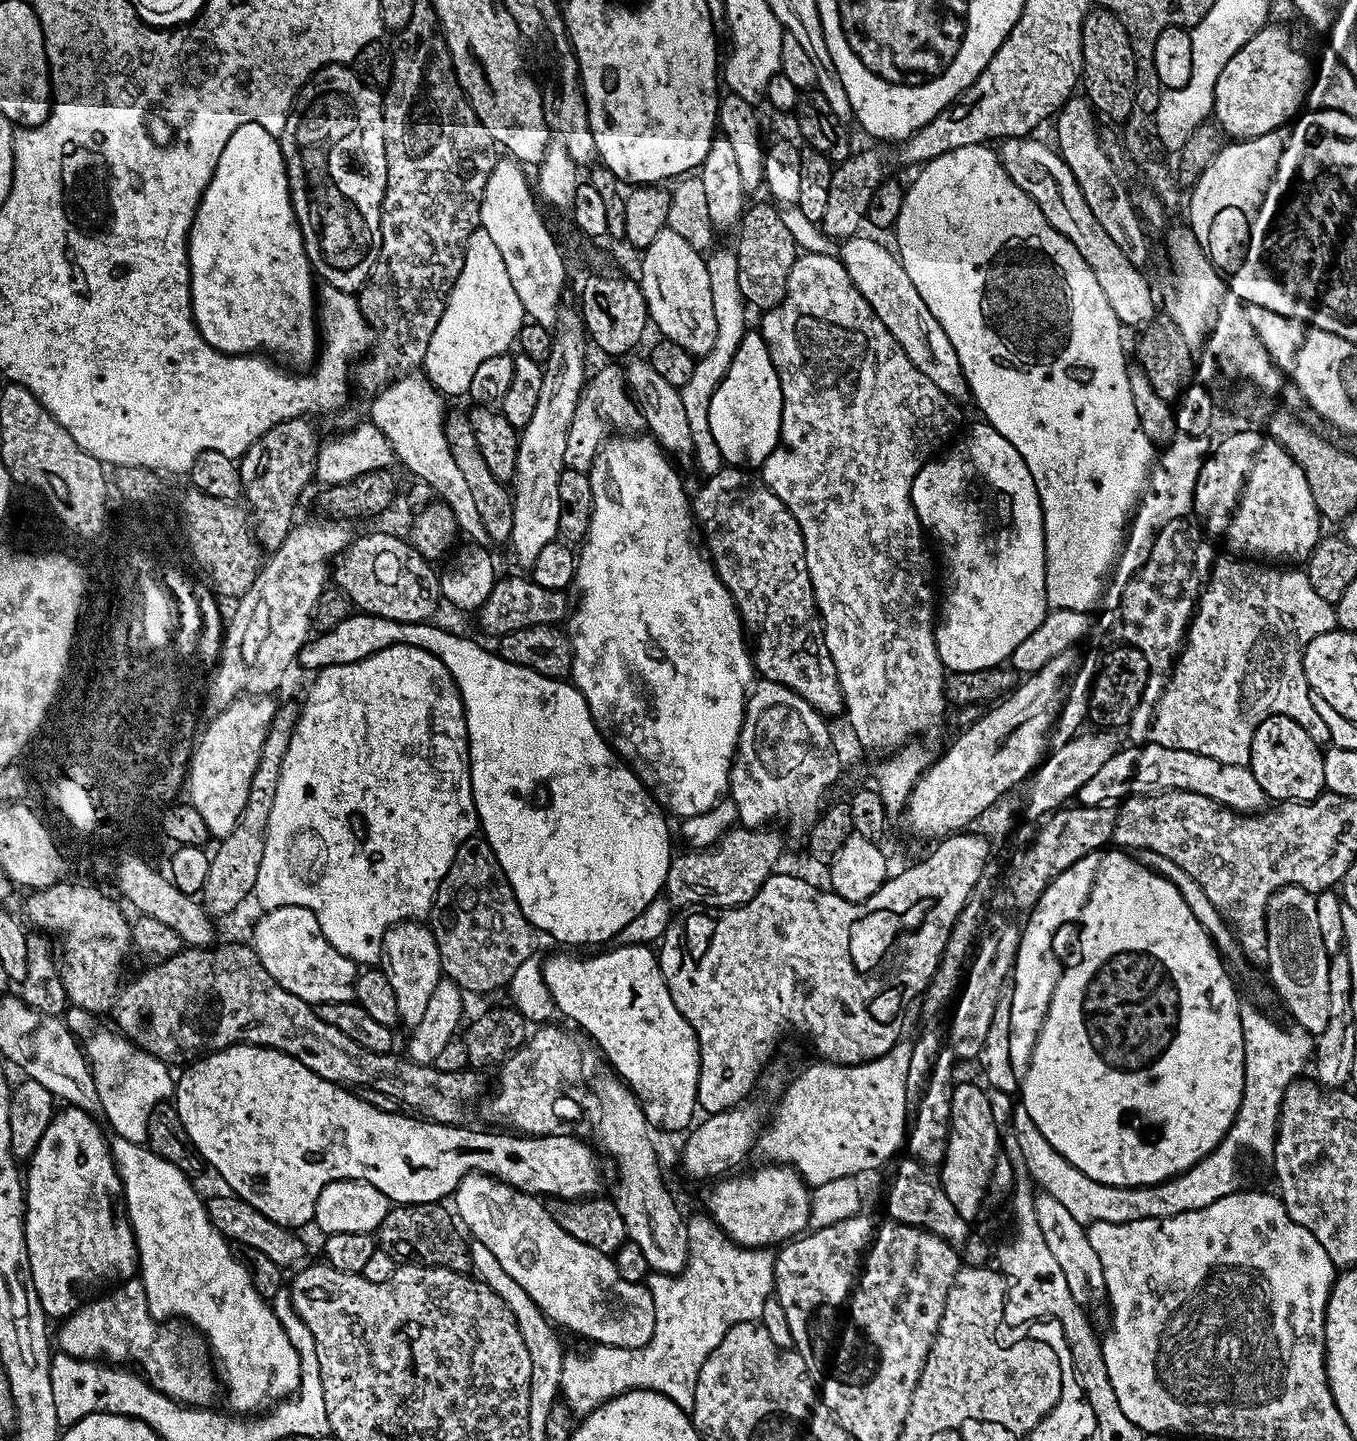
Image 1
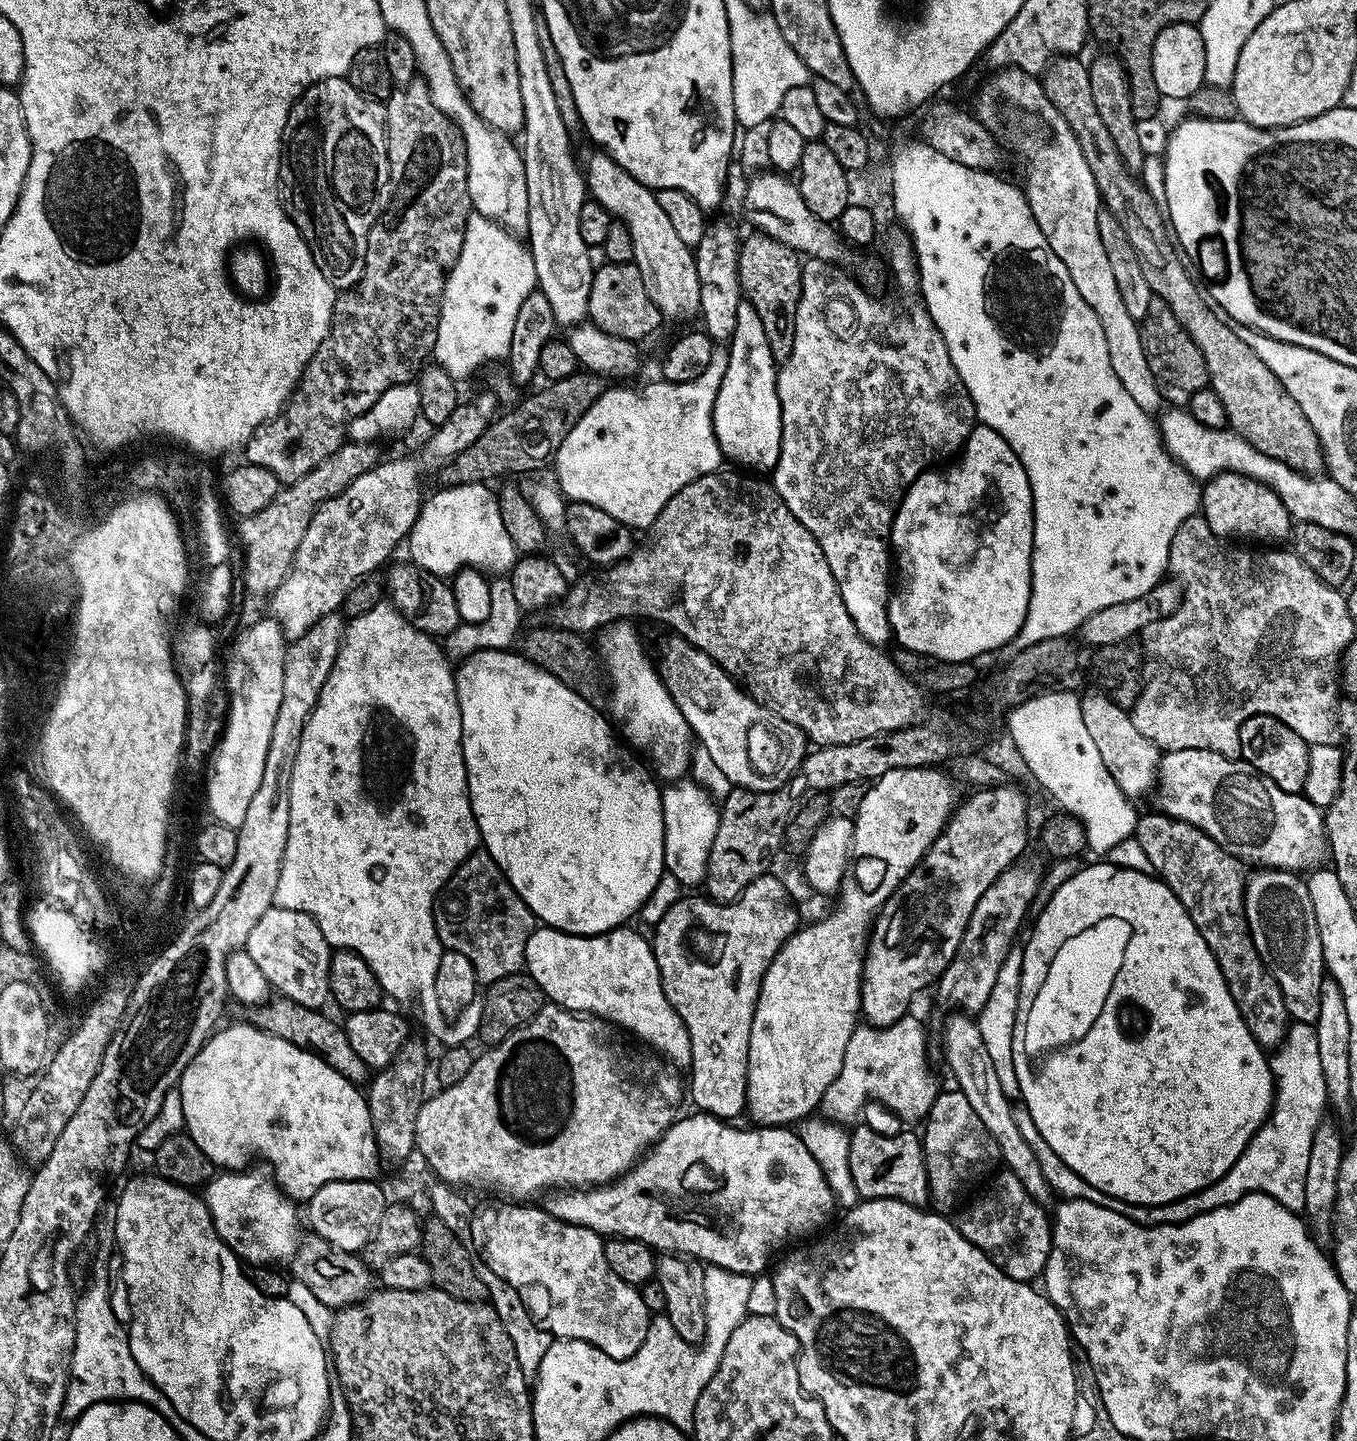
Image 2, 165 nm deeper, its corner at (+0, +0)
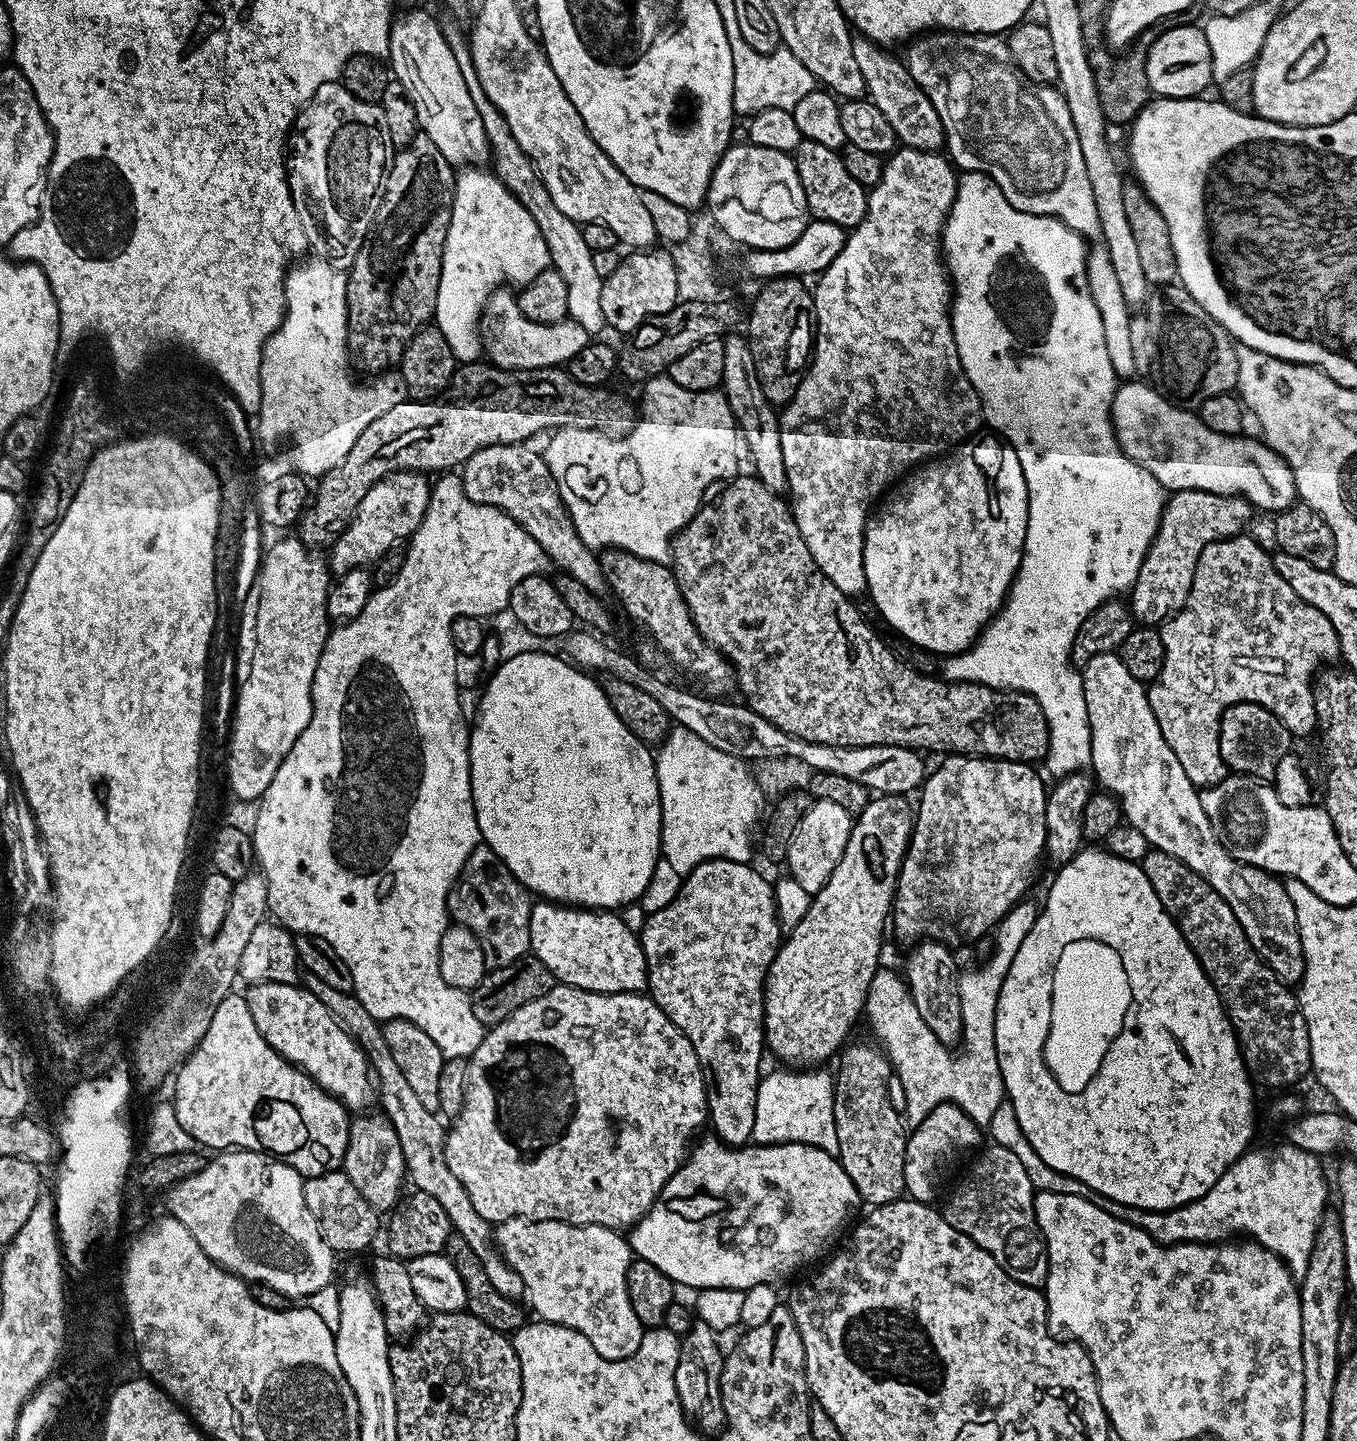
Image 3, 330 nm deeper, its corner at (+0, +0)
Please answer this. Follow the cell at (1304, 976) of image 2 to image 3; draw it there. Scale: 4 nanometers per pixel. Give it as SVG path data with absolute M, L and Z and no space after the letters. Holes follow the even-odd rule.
M1107 652L1090 658L1090 662L1083 665L1082 675L1086 710L1092 731L1090 768L1099 787L1118 797L1123 819L1132 824L1134 830L1142 830L1142 836L1155 851L1170 854L1186 866L1190 866L1194 874L1201 876L1228 903L1230 910L1234 910L1234 918L1238 918L1252 949L1260 955L1260 959L1283 984L1299 985L1300 979L1304 976L1302 938L1298 934L1294 902L1290 902L1290 894L1284 889L1284 880L1273 873L1264 872L1261 868L1241 864L1226 851L1224 844L1216 837L1214 826L1210 826L1210 818L1206 818L1206 810L1202 810L1200 792L1196 785L1190 782L1190 778L1186 778L1182 762L1174 758L1174 750L1170 750L1166 738L1162 738L1158 718L1154 718L1154 710L1150 710L1145 685L1138 678L1134 678L1130 670L1126 670L1120 655L1116 652Z

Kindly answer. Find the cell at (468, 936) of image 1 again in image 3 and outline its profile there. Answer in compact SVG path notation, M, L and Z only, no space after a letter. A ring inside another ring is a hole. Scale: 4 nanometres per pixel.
M481 842L470 858L466 858L459 878L452 885L452 893L448 896L448 914L455 923L466 926L466 930L478 938L489 969L494 969L510 966L510 962L529 955L533 903L528 889L518 882L518 878L514 878L514 874L510 874L502 858Z

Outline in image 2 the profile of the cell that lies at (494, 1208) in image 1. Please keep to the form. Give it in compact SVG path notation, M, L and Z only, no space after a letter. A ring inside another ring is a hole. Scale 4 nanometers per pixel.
M520 1202L500 1203L504 1204L497 1208L484 1208L481 1212L479 1209L472 1217L470 1244L478 1256L480 1251L479 1259L507 1284L541 1284L548 1291L552 1299L552 1313L546 1324L553 1337L590 1342L590 1346L602 1350L612 1360L629 1360L646 1338L650 1313L639 1291L633 1285L622 1282L622 1278L606 1266L604 1240L594 1230L554 1218L543 1207L524 1208L528 1206Z

